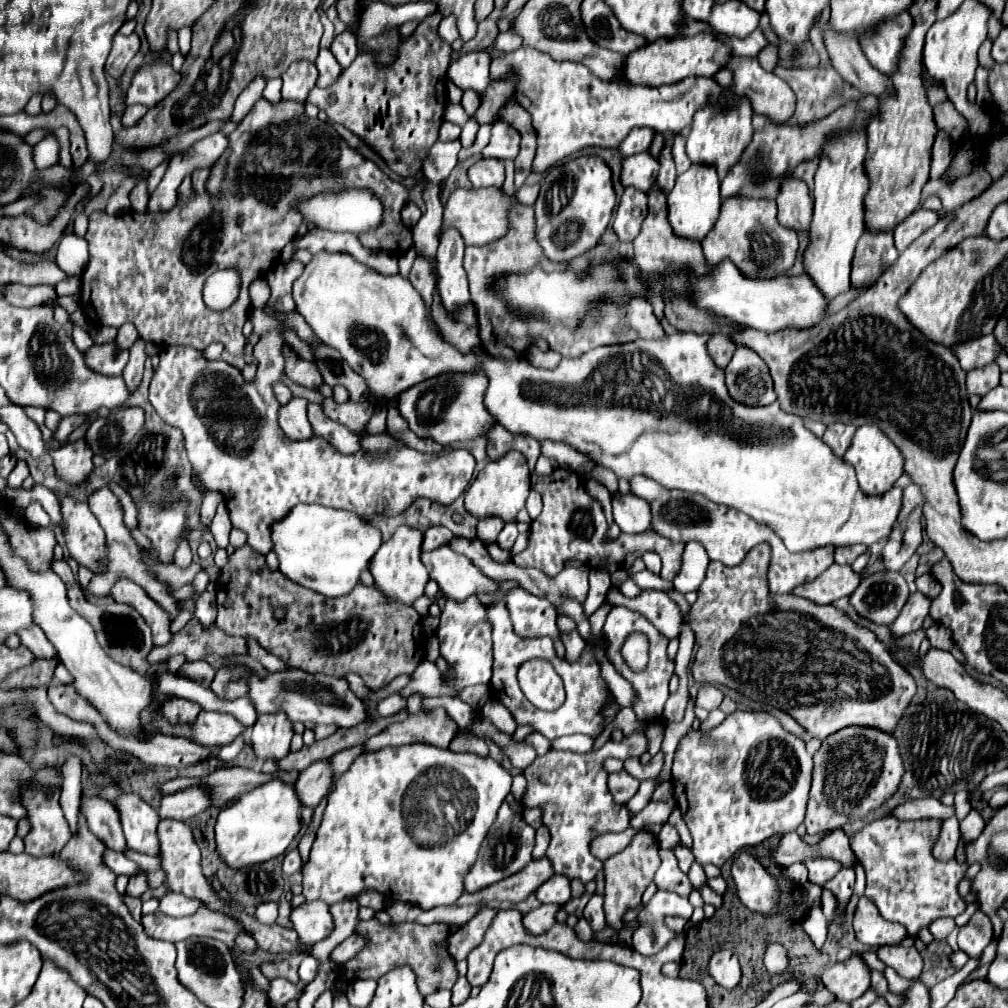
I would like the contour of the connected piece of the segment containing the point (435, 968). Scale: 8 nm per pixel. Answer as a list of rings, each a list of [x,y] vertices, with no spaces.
[[[368,920],[368,922],[360,922],[356,932],[368,936],[368,944],[360,954],[356,954],[352,960],[348,960],[342,966],[340,976],[344,980],[354,980],[354,978],[378,980],[388,970],[408,964],[416,972],[418,988],[420,988],[422,996],[428,996],[440,988],[454,986],[458,972],[456,972],[454,960],[450,958],[450,954],[446,950],[446,934],[442,932],[440,924],[430,924],[430,926],[406,924],[406,928],[402,928],[402,926],[380,926],[380,924],[376,924],[376,920],[374,922]]]

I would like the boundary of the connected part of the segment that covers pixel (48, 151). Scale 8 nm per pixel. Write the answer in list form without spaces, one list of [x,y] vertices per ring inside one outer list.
[[[50,134],[34,146],[34,164],[36,168],[48,168],[58,162],[58,140]]]

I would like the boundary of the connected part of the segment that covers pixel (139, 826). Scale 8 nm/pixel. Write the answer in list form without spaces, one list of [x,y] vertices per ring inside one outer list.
[[[122,794],[114,804],[120,810],[128,848],[160,858],[160,840],[156,834],[156,824],[160,822],[158,812],[136,794]]]

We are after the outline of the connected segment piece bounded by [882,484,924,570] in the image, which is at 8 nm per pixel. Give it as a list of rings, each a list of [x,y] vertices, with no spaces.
[[[906,486],[904,508],[882,550],[886,570],[900,570],[922,544],[922,506],[924,494],[920,486]]]

